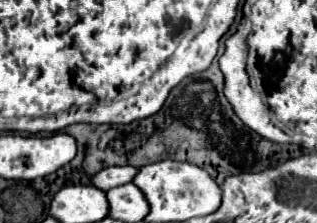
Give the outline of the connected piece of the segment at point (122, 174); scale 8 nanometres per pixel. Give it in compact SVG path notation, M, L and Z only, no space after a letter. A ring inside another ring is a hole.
M127 165L127 167L107 167L107 169L99 171L97 175L93 175L91 183L93 183L95 187L99 187L99 189L105 185L103 191L109 191L109 189L113 189L113 187L131 183L131 181L133 181L133 175L135 175L137 171L139 171L139 169L137 169L137 167L131 167L131 165Z

